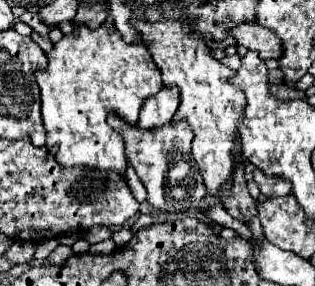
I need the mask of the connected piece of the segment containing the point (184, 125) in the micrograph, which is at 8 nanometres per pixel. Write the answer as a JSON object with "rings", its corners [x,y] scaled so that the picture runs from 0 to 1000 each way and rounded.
{"rings":[[[343,399],[343,427],[400,490],[400,552],[419,566],[432,608],[444,615],[470,671],[470,713],[527,741],[552,741],[565,755],[616,748],[654,678],[654,657],[641,615],[629,608],[629,580],[603,538],[610,455],[597,427],[590,420],[571,420],[565,434],[533,427],[489,455],[419,441],[387,413],[375,413],[368,399]]]}

